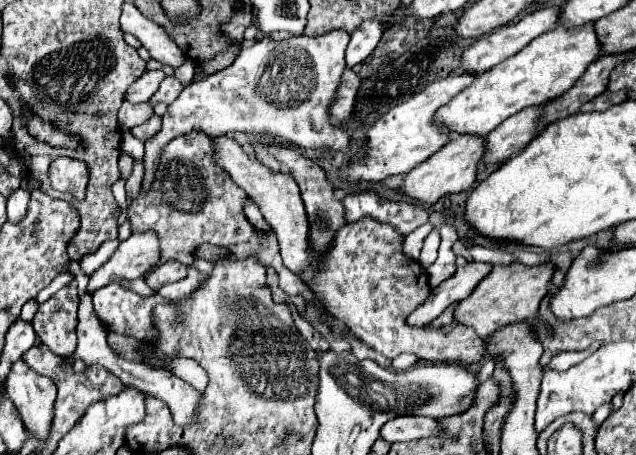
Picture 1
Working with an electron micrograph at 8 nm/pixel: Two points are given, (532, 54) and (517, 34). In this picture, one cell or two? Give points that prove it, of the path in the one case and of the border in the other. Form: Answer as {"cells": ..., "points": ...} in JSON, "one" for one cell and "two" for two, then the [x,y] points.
{"cells":"two","points":[[493,68],[495,65],[509,60],[509,57],[519,53],[535,37],[540,37],[543,33],[549,32],[553,30],[553,27],[558,26]]}

